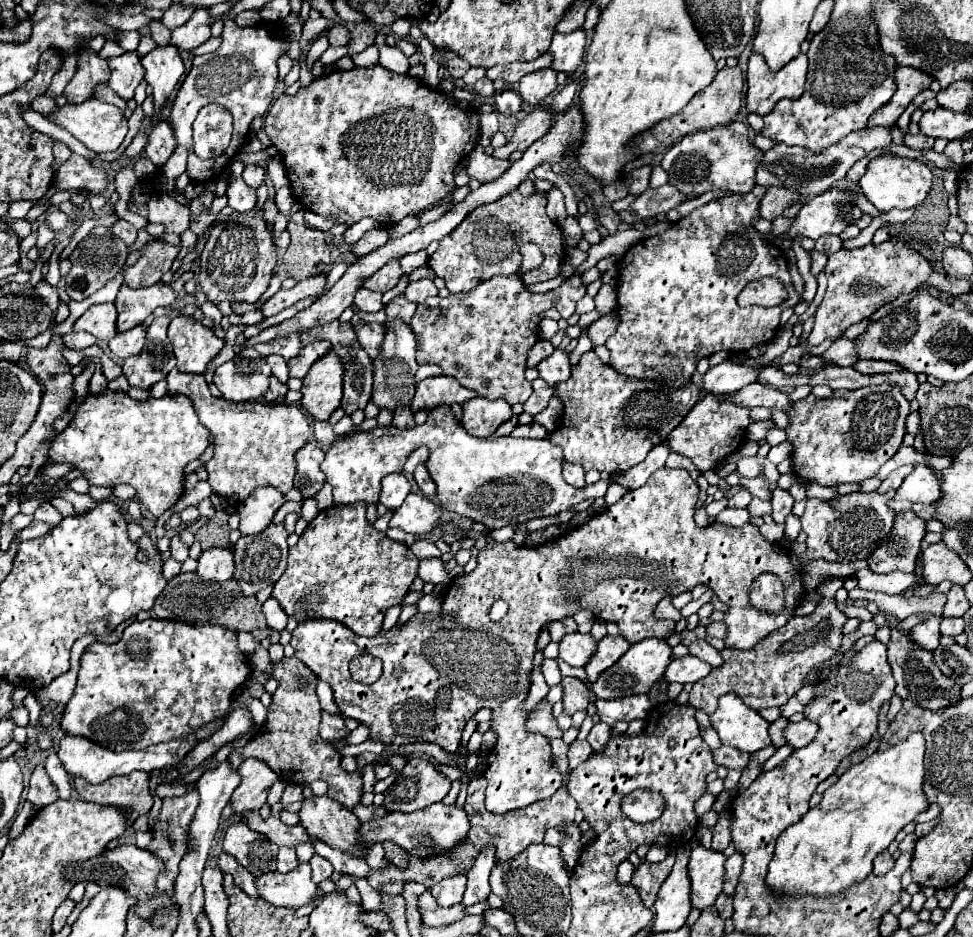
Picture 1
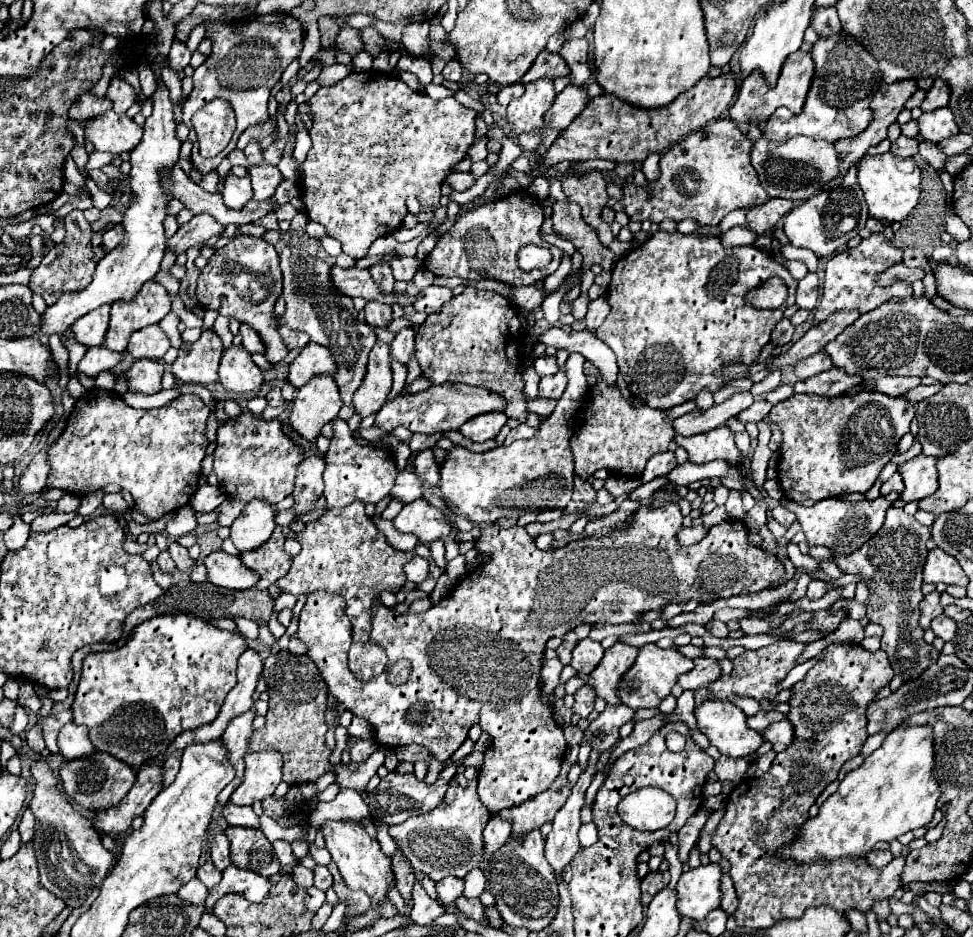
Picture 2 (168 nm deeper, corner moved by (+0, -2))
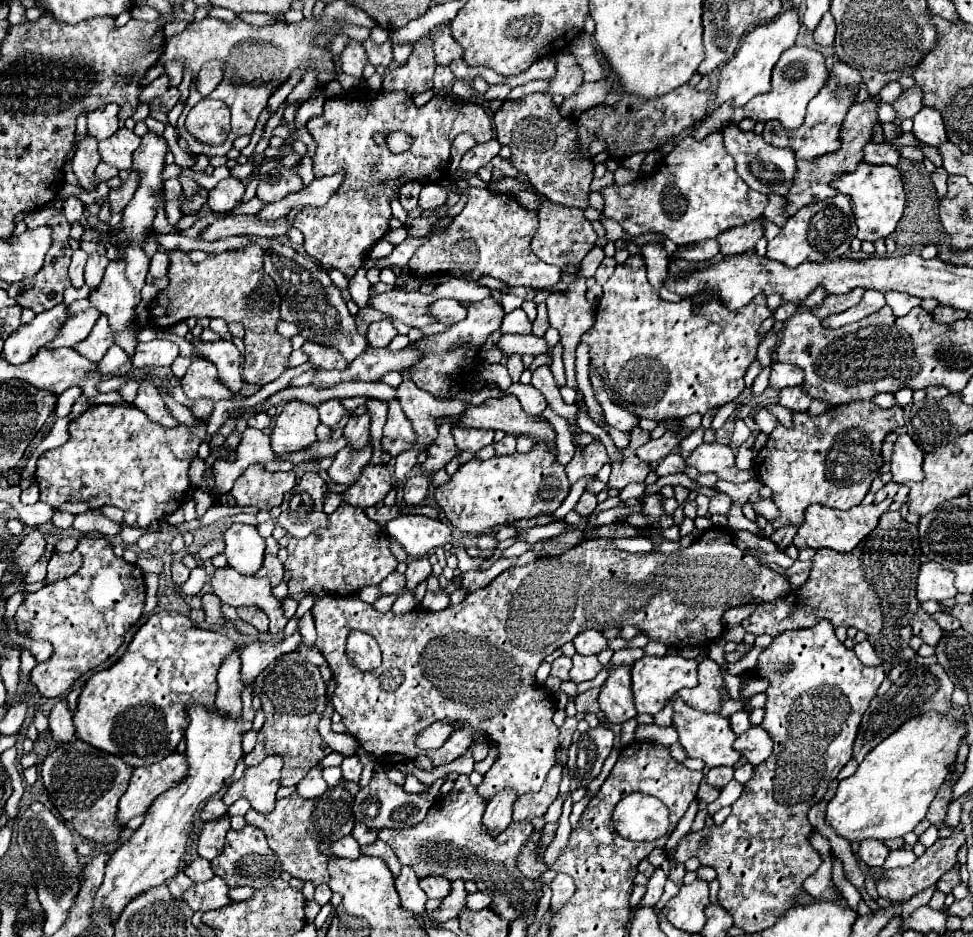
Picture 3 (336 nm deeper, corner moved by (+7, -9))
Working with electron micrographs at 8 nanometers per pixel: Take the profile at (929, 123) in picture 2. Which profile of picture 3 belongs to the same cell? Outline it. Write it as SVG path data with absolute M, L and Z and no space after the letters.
M924 107L920 113L916 113L912 133L920 143L932 147L940 147L946 141L946 129L942 117L932 107Z

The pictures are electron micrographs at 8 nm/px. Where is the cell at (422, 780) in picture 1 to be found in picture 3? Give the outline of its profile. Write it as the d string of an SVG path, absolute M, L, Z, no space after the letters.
M378 773L372 777L368 787L362 787L354 801L354 817L358 823L364 823L376 831L382 829L398 829L398 827L410 827L420 823L428 809L432 807L434 799L440 795L440 787L446 781L445 778L438 779L434 785L430 785L424 793L406 793L400 785L394 785L386 779L384 773Z

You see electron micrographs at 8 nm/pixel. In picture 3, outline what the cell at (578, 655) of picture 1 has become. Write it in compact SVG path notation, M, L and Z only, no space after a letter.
M576 653L576 655L572 657L570 679L572 679L574 683L590 681L590 679L594 679L600 671L602 671L602 665L600 665L600 661L596 659L596 655L580 655L580 653Z

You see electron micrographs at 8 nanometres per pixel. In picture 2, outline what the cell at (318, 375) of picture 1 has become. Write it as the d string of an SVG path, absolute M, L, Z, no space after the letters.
M321 374L311 378L311 382L307 382L297 392L299 396L293 400L289 426L301 438L315 440L321 434L323 424L331 422L343 406L339 390L329 374Z

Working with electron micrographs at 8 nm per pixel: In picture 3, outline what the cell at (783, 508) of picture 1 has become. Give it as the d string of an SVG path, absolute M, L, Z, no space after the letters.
M786 525L786 527L776 529L776 531L770 535L770 539L772 539L774 543L778 543L778 547L780 547L780 549L784 549L786 545L790 545L790 543L792 543L794 535L796 535L796 527L794 527L794 525Z

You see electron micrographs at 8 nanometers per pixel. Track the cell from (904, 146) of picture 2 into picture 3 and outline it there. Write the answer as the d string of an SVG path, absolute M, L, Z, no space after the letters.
M868 143L864 147L864 161L874 163L874 165L892 165L896 167L900 163L900 153L890 145L890 143Z

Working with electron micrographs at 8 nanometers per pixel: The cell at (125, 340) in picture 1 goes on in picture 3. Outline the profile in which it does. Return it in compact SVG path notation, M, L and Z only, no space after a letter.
M154 339L148 343L136 345L136 357L132 357L134 367L156 365L156 367L170 367L172 361L178 357L178 347L166 339Z

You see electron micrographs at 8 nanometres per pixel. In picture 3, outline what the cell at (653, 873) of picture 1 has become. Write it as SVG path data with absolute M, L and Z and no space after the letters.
M656 869L654 875L648 879L648 885L646 885L646 895L640 899L638 907L644 907L644 905L656 905L664 893L664 881L666 881L666 875L662 869Z

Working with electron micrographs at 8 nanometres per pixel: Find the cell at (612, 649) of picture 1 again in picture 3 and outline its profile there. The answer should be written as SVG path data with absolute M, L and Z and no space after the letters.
M630 665L608 669L608 679L600 689L598 703L610 723L624 723L636 715L630 691Z

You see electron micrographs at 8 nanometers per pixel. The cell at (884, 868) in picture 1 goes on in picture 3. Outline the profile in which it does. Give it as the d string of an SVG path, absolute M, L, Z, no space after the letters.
M876 839L874 841L862 841L860 851L858 851L860 859L870 867L882 867L888 853L890 853L888 847L882 841L876 841Z

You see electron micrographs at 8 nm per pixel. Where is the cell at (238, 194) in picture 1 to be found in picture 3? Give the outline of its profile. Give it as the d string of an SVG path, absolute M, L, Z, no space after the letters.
M228 177L228 179L222 179L208 193L208 205L216 213L224 213L224 211L234 209L242 201L242 195L244 195L244 183L240 179Z

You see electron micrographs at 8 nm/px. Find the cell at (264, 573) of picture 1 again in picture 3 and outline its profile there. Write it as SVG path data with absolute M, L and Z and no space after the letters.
M274 537L266 539L266 555L264 555L264 563L262 567L256 571L256 577L268 577L272 587L280 585L280 581L284 579L284 567L278 559L278 541Z

